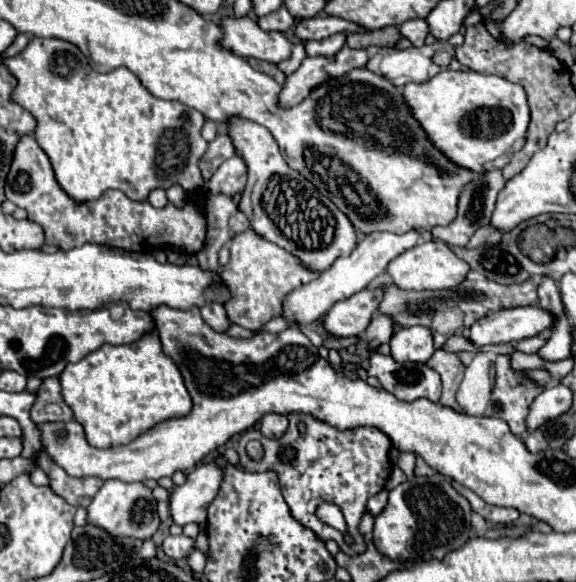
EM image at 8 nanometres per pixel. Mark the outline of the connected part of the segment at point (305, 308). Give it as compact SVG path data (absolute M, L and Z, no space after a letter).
M412 228L412 232L404 232L404 234L394 234L394 232L368 234L364 240L358 242L358 246L352 250L350 256L336 260L332 264L332 268L320 272L320 276L316 280L312 280L310 284L288 294L286 302L284 302L284 318L298 320L300 324L308 324L308 322L322 318L332 308L332 304L346 300L352 294L360 292L362 288L370 286L370 282L376 276L386 272L386 266L390 264L390 260L394 260L398 254L410 250L410 248L414 248L418 244L418 240L420 240L420 230L416 230L416 228Z

